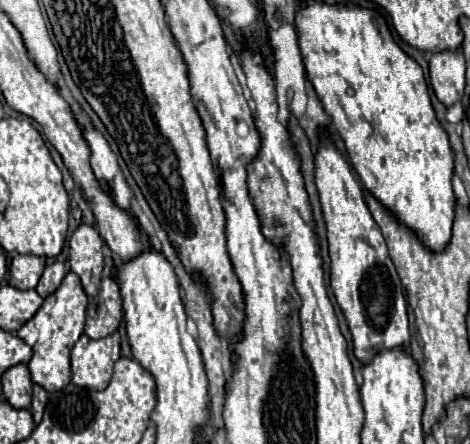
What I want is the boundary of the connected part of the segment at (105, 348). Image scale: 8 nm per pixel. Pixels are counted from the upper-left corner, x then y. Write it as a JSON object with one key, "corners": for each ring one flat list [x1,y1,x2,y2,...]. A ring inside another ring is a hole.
{"corners":[[118,331,99,340,81,336,71,350,73,384,103,390,111,382,113,364,121,357,121,338]]}

